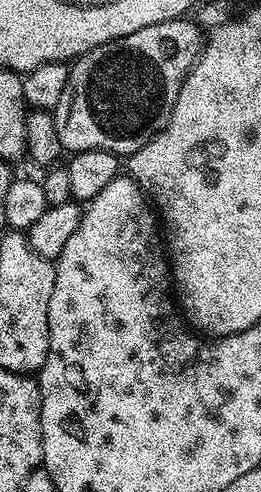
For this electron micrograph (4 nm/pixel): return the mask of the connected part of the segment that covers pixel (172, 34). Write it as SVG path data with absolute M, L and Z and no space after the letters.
M185 16L183 18L175 18L174 20L162 20L162 24L150 24L150 28L138 28L138 32L130 32L130 36L122 36L112 42L102 44L98 48L86 52L81 58L75 59L71 63L68 79L66 80L66 88L62 88L62 96L58 99L58 104L54 111L61 151L77 154L87 150L101 150L102 152L114 152L121 156L127 156L138 152L138 148L145 146L166 125L178 100L178 92L182 88L186 76L192 71L192 65L200 57L200 52L204 49L206 41L205 31L200 31L199 24L191 22L190 19L191 17Z

